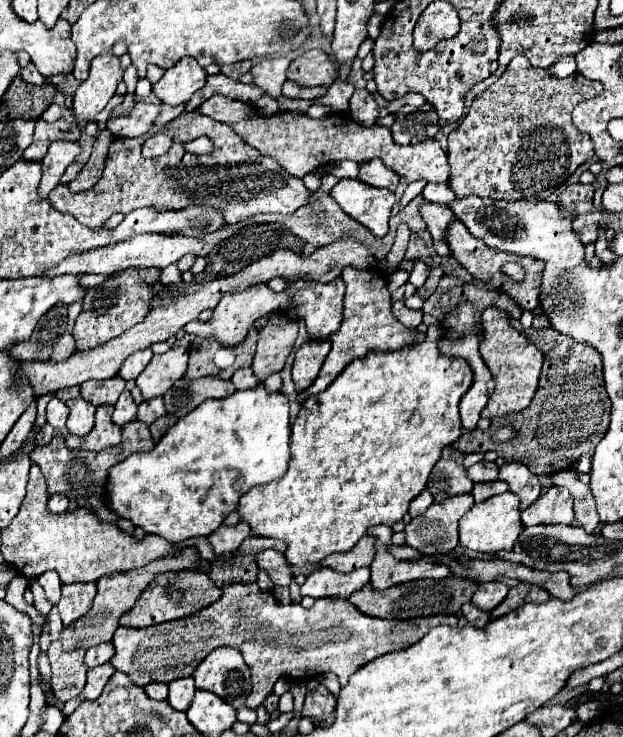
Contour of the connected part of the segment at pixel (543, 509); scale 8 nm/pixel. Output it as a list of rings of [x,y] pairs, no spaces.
[[[550,487],[542,497],[538,497],[532,507],[522,511],[524,525],[540,525],[540,523],[572,523],[572,495],[566,487]]]

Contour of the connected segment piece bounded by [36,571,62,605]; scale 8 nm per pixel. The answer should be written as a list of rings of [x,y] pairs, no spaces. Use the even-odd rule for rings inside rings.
[[[46,571],[46,573],[40,575],[36,581],[44,587],[48,601],[50,601],[52,605],[56,605],[58,599],[60,599],[60,587],[62,587],[62,581],[60,581],[58,573],[56,573],[56,571]]]

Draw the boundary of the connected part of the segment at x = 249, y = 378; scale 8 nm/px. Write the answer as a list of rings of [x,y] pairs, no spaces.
[[[244,367],[244,369],[236,371],[236,373],[232,375],[230,381],[234,383],[236,389],[248,389],[248,387],[256,387],[256,385],[260,385],[260,379],[256,379],[256,375],[252,373],[250,367]]]

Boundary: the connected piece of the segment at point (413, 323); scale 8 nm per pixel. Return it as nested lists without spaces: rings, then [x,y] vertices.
[[[398,299],[392,303],[392,311],[394,311],[394,317],[404,323],[406,327],[418,327],[422,323],[422,311],[412,311],[404,305],[404,299]]]

